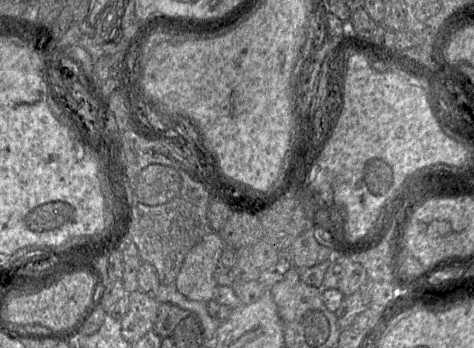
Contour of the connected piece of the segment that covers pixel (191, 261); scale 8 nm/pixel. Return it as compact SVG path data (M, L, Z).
M218 232L206 234L186 255L174 283L177 290L193 301L214 299L215 270L224 248Z

